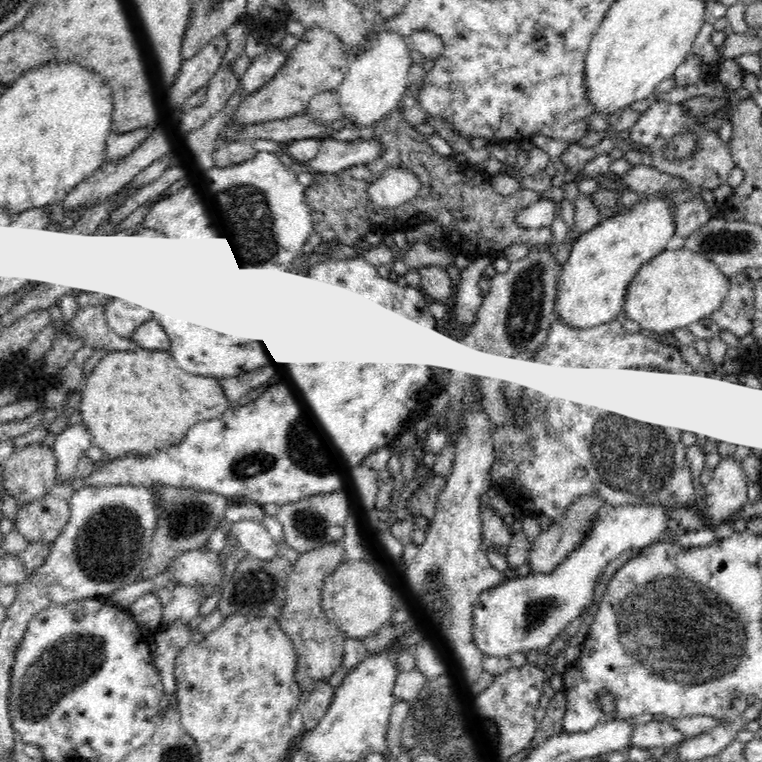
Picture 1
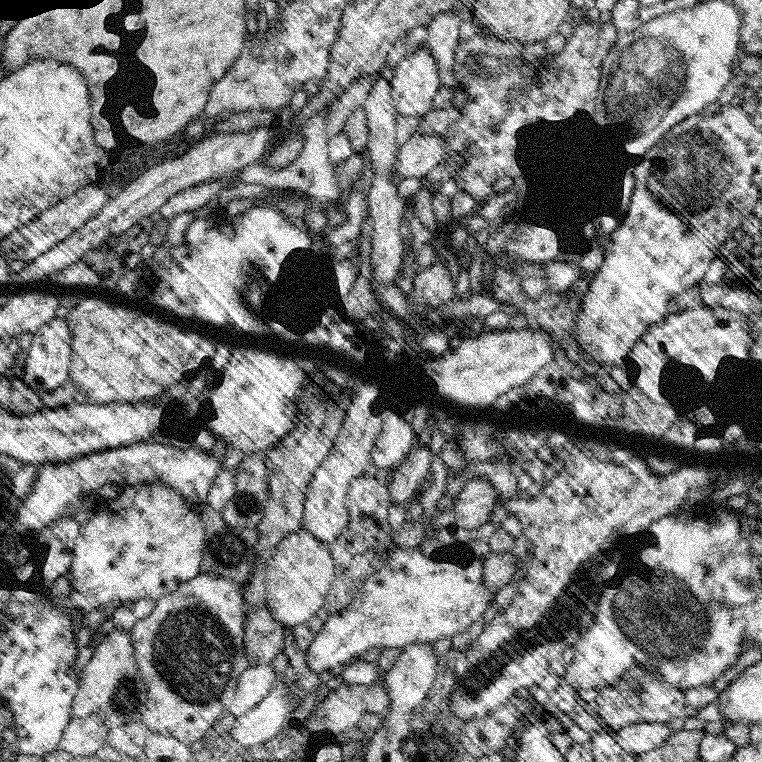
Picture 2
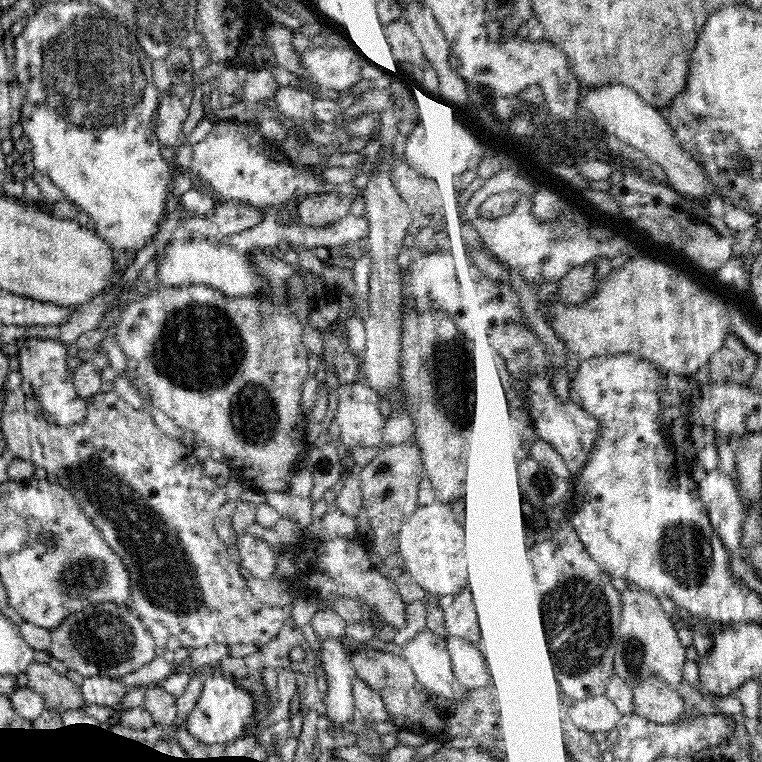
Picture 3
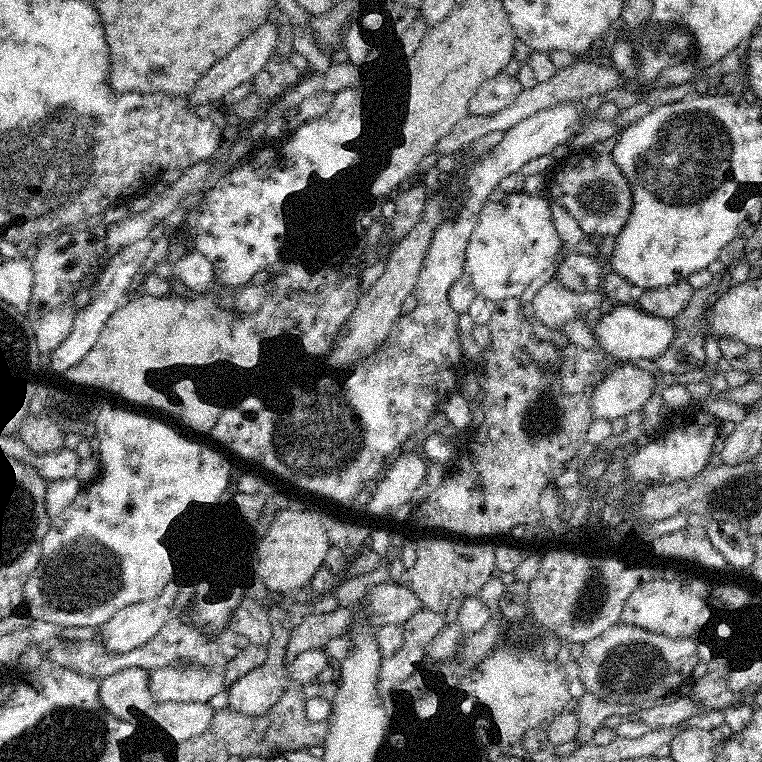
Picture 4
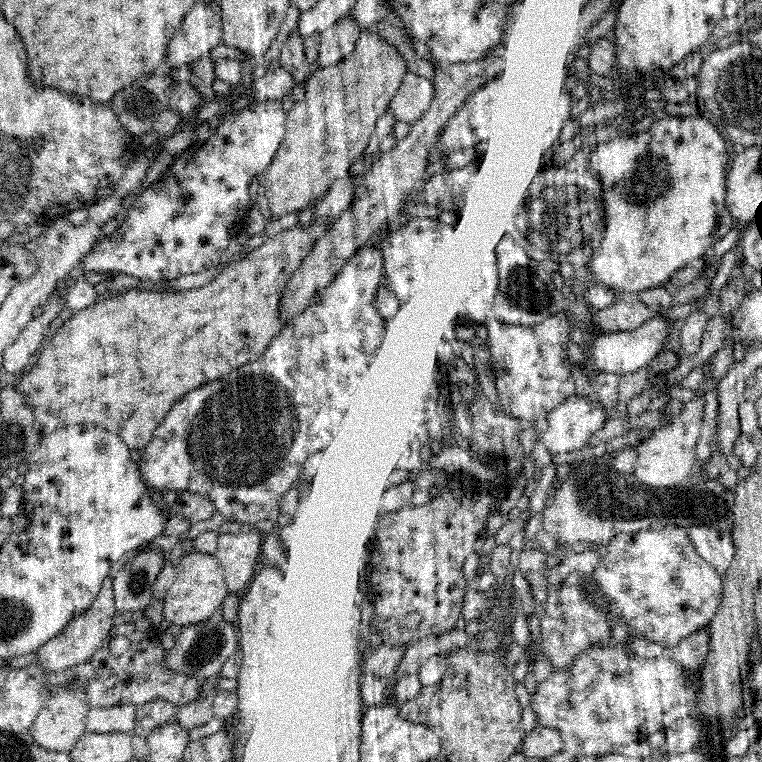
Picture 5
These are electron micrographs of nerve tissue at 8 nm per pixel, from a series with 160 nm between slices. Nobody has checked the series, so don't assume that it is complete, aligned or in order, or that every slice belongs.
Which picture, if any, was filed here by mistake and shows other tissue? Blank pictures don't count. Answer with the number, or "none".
none

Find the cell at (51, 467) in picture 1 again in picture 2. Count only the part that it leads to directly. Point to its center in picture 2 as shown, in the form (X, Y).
(14, 395)

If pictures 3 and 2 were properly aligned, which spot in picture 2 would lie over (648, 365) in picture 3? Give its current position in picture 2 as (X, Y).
(144, 392)

